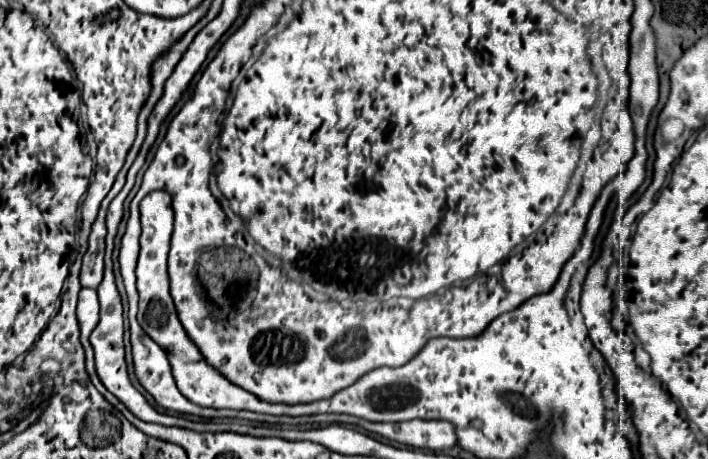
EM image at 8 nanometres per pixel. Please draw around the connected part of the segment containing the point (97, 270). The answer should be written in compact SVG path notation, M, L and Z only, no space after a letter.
M120 173L120 177L116 179L114 187L110 189L110 193L106 195L106 199L100 205L98 217L92 223L92 231L88 237L88 251L82 257L82 269L80 269L80 285L82 287L92 287L96 289L102 281L102 269L104 269L104 237L106 237L106 209L110 205L110 201L120 193L120 189L124 187L124 175Z

